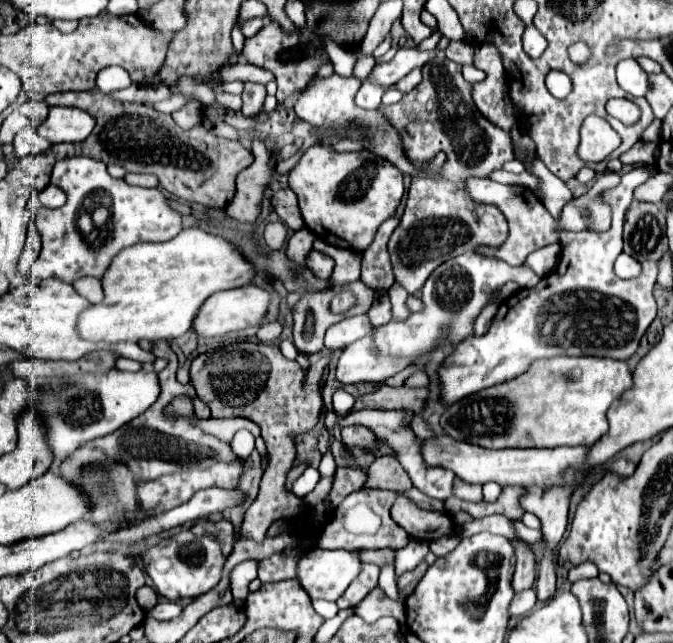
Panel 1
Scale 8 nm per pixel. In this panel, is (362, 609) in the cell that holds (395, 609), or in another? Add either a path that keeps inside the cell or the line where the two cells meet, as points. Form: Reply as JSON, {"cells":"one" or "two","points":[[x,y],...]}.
{"cells":"one","points":[[379,605]]}

